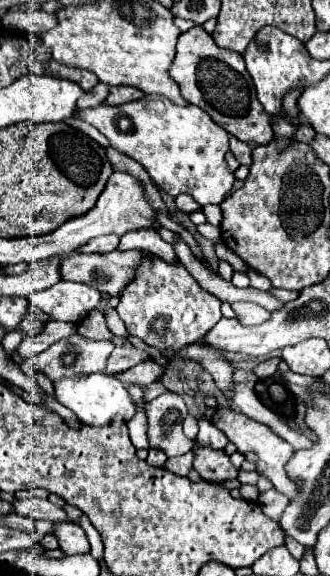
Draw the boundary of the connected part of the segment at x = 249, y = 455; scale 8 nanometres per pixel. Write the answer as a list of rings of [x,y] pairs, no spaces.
[[[218,410],[218,414],[212,418],[212,422],[228,436],[230,442],[236,444],[238,452],[244,454],[246,460],[256,464],[256,472],[264,478],[268,478],[274,484],[274,490],[284,494],[286,498],[292,500],[292,496],[296,496],[296,484],[292,484],[292,480],[288,480],[288,472],[286,472],[286,464],[294,454],[294,448],[280,436],[274,434],[272,428],[268,428],[262,422],[256,422],[252,418],[248,418],[246,414],[234,412],[234,410]]]

